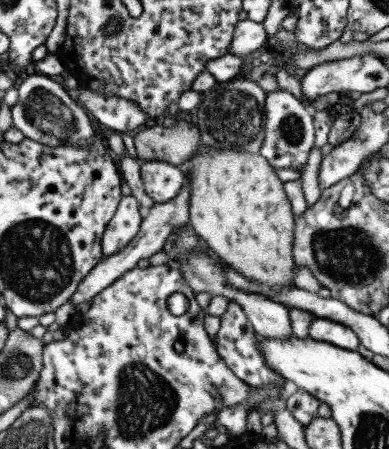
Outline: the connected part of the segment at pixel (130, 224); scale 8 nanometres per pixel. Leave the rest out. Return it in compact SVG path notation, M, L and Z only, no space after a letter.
M124 196L102 237L102 254L112 256L138 234L144 214L134 196Z

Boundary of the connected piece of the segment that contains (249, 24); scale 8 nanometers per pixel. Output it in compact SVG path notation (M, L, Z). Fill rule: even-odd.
M248 19L242 20L236 25L232 44L230 44L226 54L232 53L240 57L248 56L261 46L264 46L264 42L268 38L263 22L253 22Z

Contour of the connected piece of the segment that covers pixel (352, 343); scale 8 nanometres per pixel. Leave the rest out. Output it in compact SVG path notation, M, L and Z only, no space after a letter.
M313 317L309 328L312 340L324 341L341 349L356 351L360 346L360 339L356 332L346 324L337 323L327 318Z

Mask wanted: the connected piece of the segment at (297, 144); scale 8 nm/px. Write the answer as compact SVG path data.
M282 88L266 95L263 109L265 112L263 125L266 133L264 133L265 137L259 153L275 169L292 167L303 172L308 154L313 148L313 115L308 113L300 99L296 99L290 92L286 92Z

